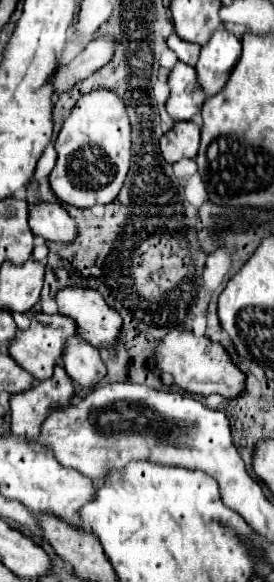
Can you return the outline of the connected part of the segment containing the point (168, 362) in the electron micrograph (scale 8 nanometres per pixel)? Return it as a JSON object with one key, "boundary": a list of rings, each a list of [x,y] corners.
{"boundary":[[[174,329],[162,339],[162,343],[158,343],[154,361],[162,373],[170,373],[174,377],[174,383],[188,393],[194,395],[218,393],[224,399],[232,399],[244,391],[246,375],[230,361],[226,349],[220,343],[212,343],[208,337],[196,337],[190,331]]]}

